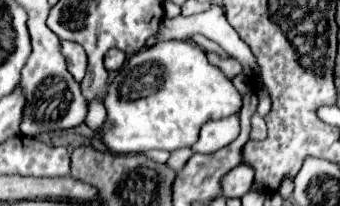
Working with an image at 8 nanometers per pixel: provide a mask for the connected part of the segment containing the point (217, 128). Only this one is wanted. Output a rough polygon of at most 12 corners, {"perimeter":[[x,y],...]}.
{"perimeter":[[238,112],[206,122],[194,152],[216,152],[240,132]]}

